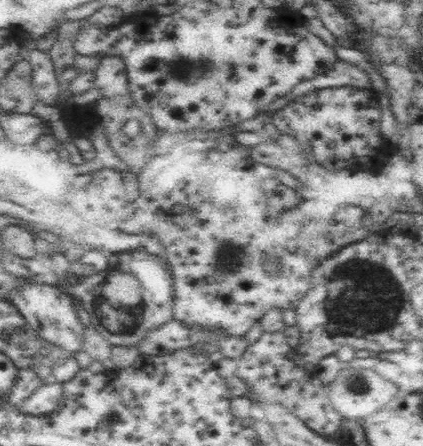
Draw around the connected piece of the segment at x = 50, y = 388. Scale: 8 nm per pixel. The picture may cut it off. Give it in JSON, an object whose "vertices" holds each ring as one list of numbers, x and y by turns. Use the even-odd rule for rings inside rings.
{"vertices":[[47,381,21,403,22,411,33,416,49,415,61,409,63,388,59,381]]}

